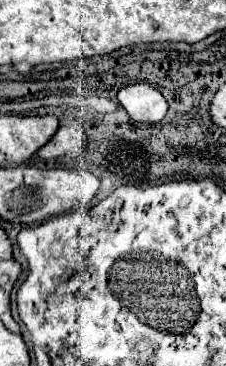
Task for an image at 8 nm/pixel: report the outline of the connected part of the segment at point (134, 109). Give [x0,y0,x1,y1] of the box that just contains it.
[118,84,168,122]

